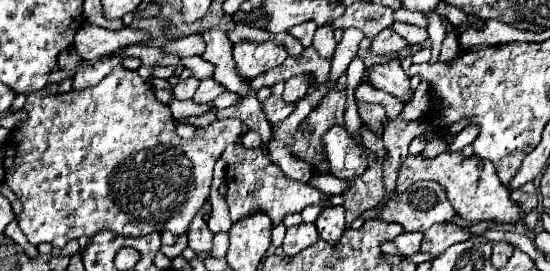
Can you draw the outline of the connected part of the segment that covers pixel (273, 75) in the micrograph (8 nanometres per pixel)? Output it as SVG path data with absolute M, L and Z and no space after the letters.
M307 47L299 57L287 57L287 61L261 77L255 77L251 81L251 87L257 91L261 87L273 87L277 81L287 81L295 75L305 75L311 73L317 77L317 83L327 83L329 81L329 69L331 69L331 59L321 59L313 47Z

